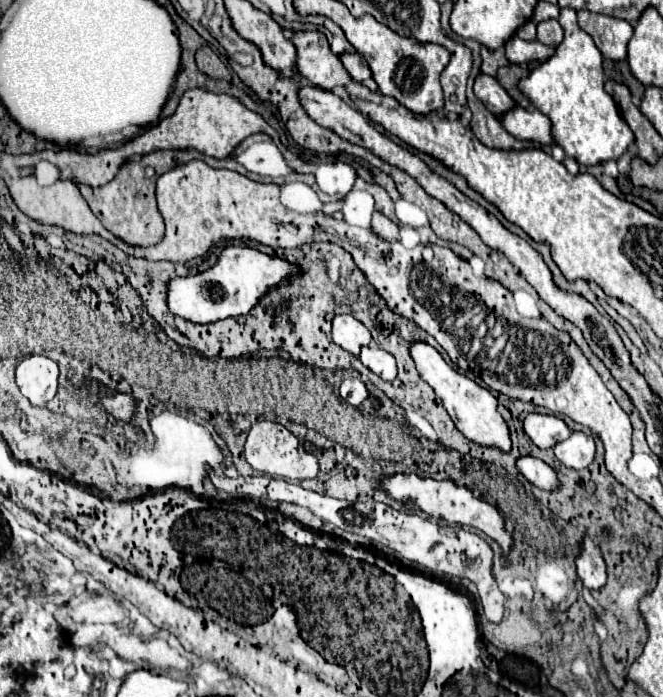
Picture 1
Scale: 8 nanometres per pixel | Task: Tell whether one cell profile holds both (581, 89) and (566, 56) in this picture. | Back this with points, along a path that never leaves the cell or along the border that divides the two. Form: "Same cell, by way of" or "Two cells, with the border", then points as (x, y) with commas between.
Same cell, by way of (575, 76)

